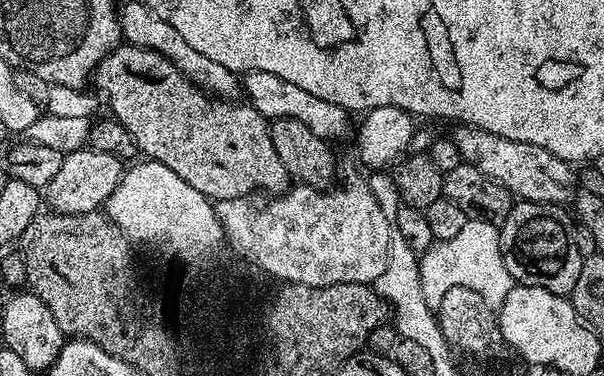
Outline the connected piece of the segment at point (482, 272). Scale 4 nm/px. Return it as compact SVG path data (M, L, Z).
M466 218L459 237L435 241L426 251L420 252L419 273L423 281L423 297L432 309L438 307L447 289L462 287L475 289L490 307L500 309L507 293L515 286L507 265L503 265L501 233L496 223Z

